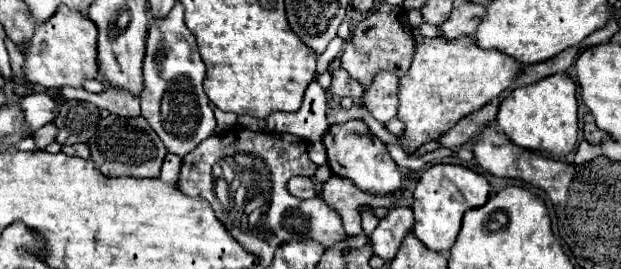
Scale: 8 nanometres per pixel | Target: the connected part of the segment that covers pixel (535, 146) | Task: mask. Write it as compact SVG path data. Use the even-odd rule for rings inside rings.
M561 72L513 90L499 104L497 126L521 148L553 158L565 158L577 146L577 84L569 74Z

